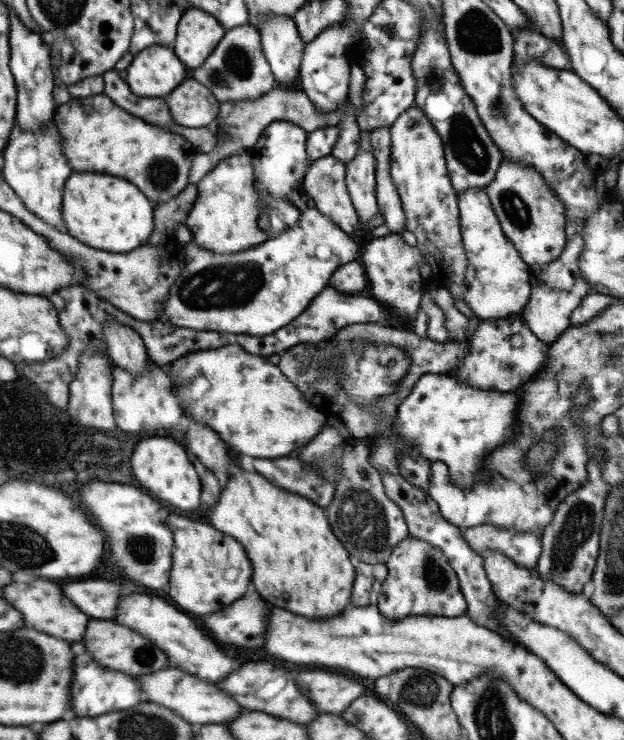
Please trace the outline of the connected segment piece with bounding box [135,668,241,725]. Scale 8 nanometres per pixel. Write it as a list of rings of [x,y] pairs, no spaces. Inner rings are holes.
[[[165,668],[165,670],[157,670],[135,678],[147,702],[172,710],[177,716],[185,718],[185,722],[189,724],[219,724],[235,718],[241,712],[241,708],[231,698],[227,698],[221,690],[217,690],[213,684],[205,684],[179,669]]]

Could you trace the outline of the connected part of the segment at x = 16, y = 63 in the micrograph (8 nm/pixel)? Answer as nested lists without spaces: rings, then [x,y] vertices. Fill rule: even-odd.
[[[7,16],[9,21],[9,70],[13,74],[16,90],[15,123],[21,131],[36,132],[48,124],[48,120],[53,117],[54,109],[53,97],[53,75],[52,60],[49,58],[49,45],[47,38],[42,34],[33,33],[27,30],[21,21]]]

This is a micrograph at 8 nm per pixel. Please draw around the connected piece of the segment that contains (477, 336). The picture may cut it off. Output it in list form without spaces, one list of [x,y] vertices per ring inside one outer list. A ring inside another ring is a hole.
[[[518,313],[501,318],[481,320],[473,334],[467,338],[468,351],[455,370],[445,375],[457,379],[457,383],[467,387],[495,391],[499,393],[515,392],[531,377],[541,372],[541,366],[547,358],[548,344],[541,342],[528,328]]]

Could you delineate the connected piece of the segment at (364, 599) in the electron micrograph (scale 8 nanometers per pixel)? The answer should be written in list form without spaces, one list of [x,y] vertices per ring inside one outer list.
[[[351,559],[354,566],[353,590],[351,590],[351,604],[353,606],[367,606],[376,604],[377,595],[386,577],[384,564],[367,564]]]

